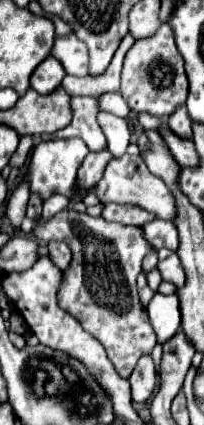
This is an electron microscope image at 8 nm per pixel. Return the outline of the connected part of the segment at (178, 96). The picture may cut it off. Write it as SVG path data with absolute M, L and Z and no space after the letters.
M161 25L149 39L135 41L127 51L121 71L121 95L133 113L149 113L155 117L169 117L175 109L185 105L187 97L187 75L183 69L183 57L177 51L173 29Z

